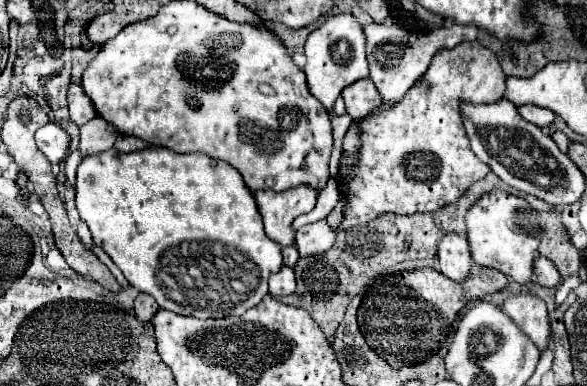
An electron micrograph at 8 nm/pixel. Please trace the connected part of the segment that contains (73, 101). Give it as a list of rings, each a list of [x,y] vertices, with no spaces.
[[[70,84],[70,92],[68,92],[68,106],[70,106],[70,118],[78,124],[84,126],[86,122],[90,122],[92,118],[96,118],[96,110],[90,102],[90,98],[84,94],[84,90],[76,84]]]

